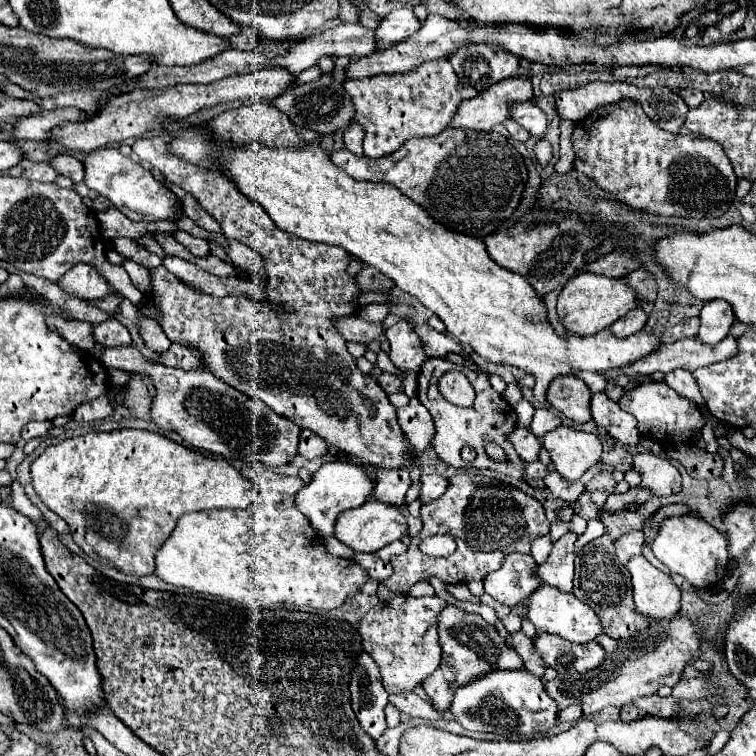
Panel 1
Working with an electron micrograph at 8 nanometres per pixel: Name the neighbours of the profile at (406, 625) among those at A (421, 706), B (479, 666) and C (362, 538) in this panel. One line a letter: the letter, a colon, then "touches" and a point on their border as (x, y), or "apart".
A: touches (400, 693)
B: touches (439, 643)
C: apart

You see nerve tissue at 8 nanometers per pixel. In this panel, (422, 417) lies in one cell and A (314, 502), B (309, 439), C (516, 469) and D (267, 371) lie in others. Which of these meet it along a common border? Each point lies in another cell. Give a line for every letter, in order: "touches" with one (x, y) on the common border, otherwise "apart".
A: apart
B: apart
C: touches (431, 419)
D: touches (404, 433)

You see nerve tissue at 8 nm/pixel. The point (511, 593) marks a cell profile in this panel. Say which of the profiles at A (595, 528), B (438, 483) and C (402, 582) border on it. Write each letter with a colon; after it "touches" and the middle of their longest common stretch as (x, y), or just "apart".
A: apart
B: apart
C: touches (504, 559)

